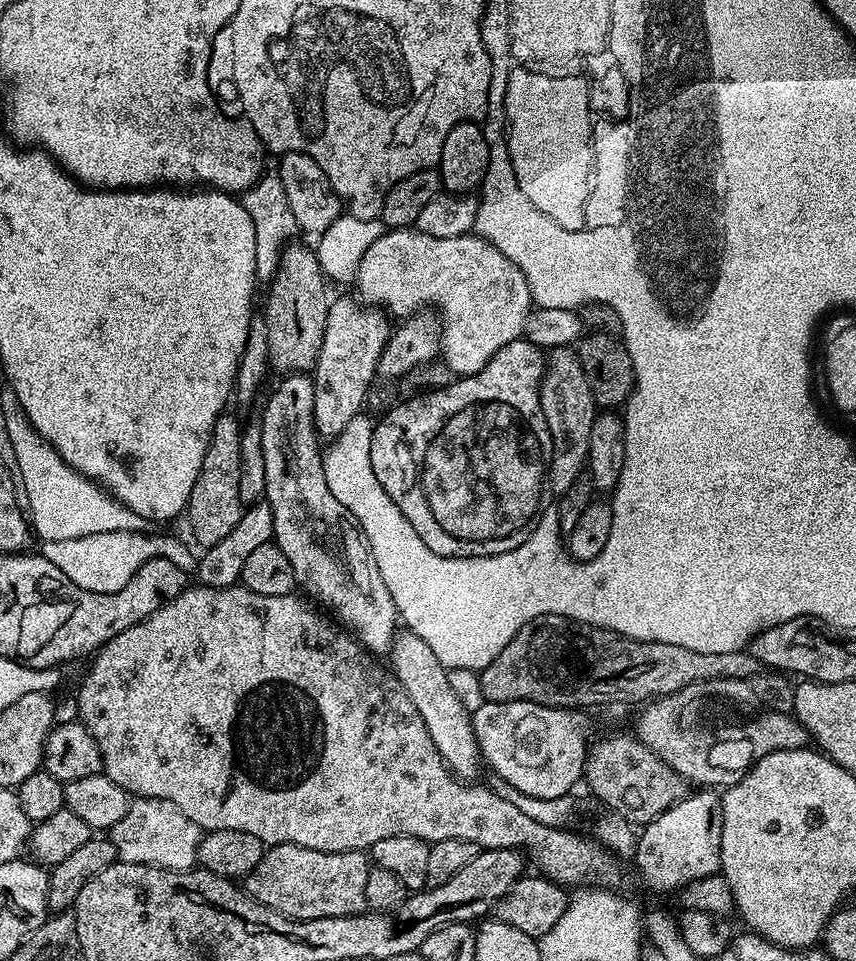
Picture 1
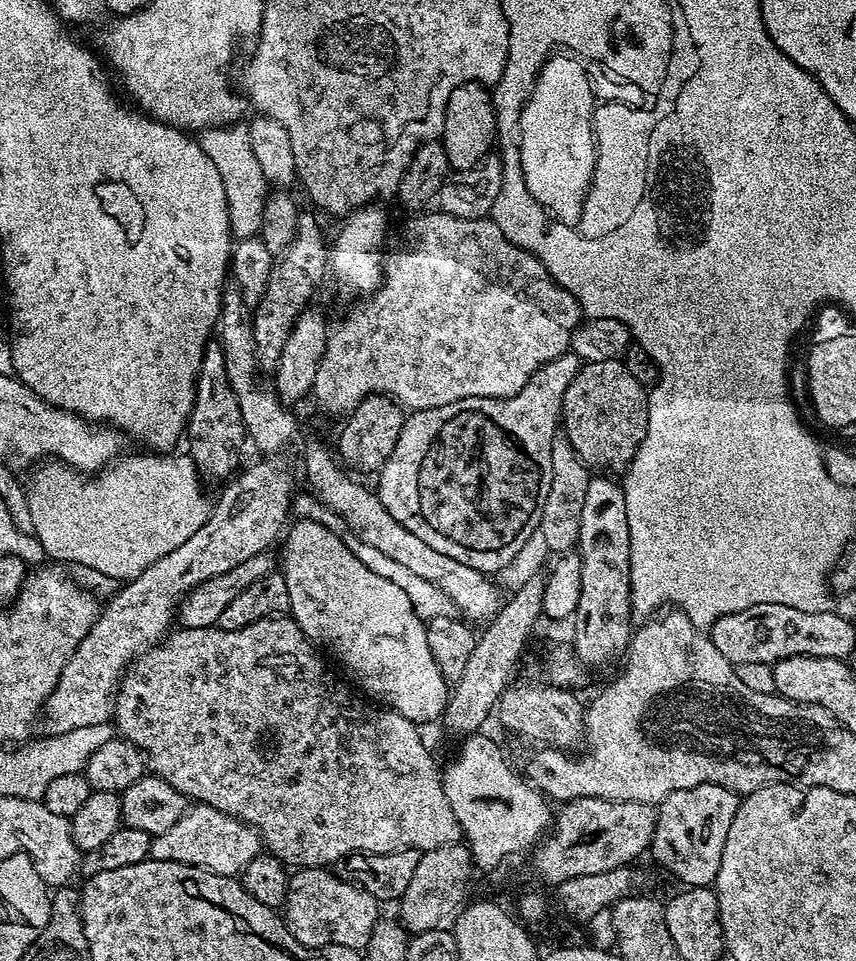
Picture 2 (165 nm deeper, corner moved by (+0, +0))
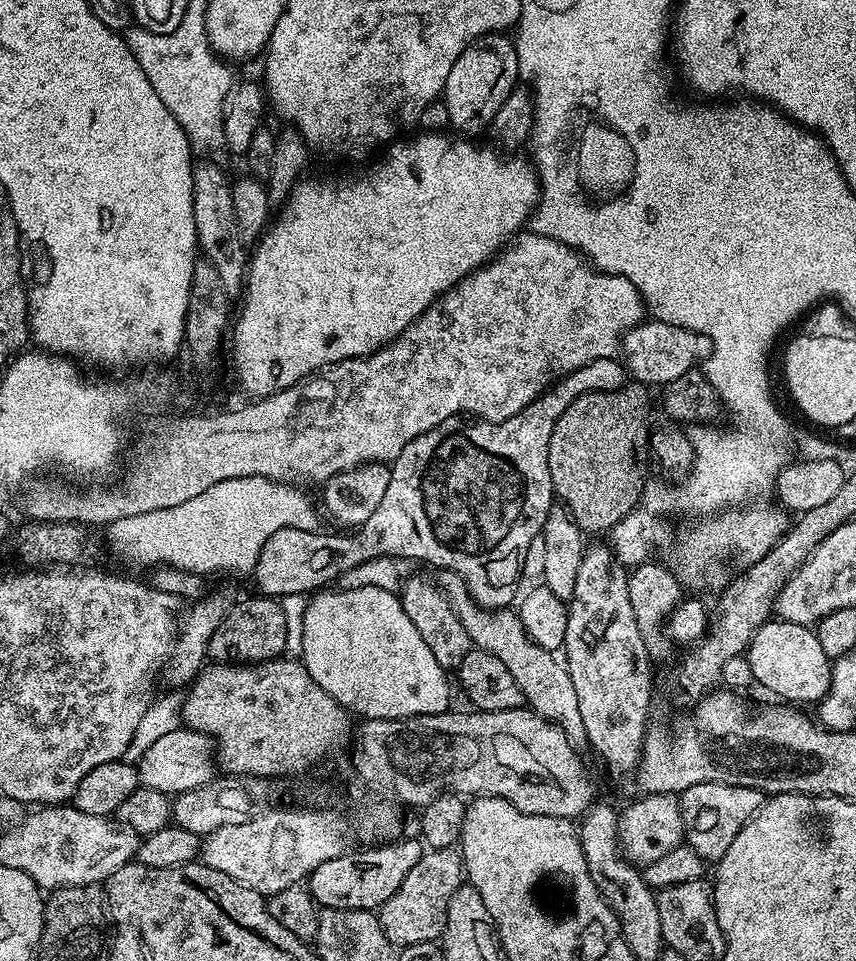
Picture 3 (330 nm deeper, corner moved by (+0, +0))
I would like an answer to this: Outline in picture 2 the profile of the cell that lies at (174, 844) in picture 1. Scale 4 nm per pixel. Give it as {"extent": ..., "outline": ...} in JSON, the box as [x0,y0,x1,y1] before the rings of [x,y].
{"extent":[151,804,262,877],"outline":[[[196,804],[189,807],[184,817],[166,834],[158,834],[152,838],[151,859],[166,862],[182,862],[190,866],[205,868],[219,876],[239,877],[256,856],[261,855],[262,841],[260,835],[249,824],[243,824],[230,814],[222,814],[208,804]]]}

